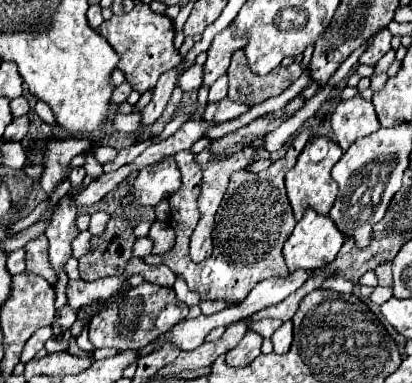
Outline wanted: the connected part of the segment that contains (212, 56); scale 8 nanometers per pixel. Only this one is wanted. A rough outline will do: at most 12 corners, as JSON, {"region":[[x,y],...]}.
{"region":[[231,27],[213,37],[203,85],[227,73],[231,55],[245,47]]}

